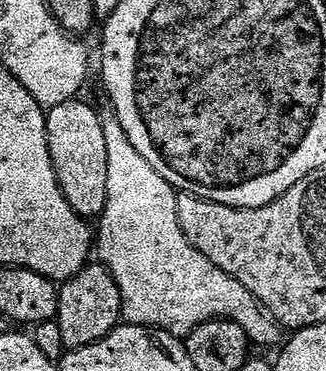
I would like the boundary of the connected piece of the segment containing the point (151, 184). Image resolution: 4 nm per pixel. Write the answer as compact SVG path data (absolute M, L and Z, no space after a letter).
M110 107L104 108L101 116L103 118L103 130L105 131L105 152L109 154L109 187L107 188L105 211L103 212L103 216L98 218L97 221L97 257L99 253L98 260L106 265L119 288L119 294L123 300L122 320L129 325L145 325L152 329L163 329L166 333L173 333L180 339L186 338L187 334L191 333L197 327L201 327L207 321L232 321L233 323L237 323L237 327L241 327L241 331L245 331L247 340L252 346L263 344L276 345L276 347L282 346L285 341L285 330L283 326L268 314L260 301L244 285L237 279L230 277L225 271L221 271L221 267L214 265L208 257L201 255L201 251L197 251L189 243L189 239L184 235L183 228L179 222L179 198L176 189L161 175L157 175L157 171L153 171L153 167L149 167L149 163L141 155L141 151L137 151L137 147L133 147L133 143L129 143L129 135L125 135L125 131L117 119L115 110Z

